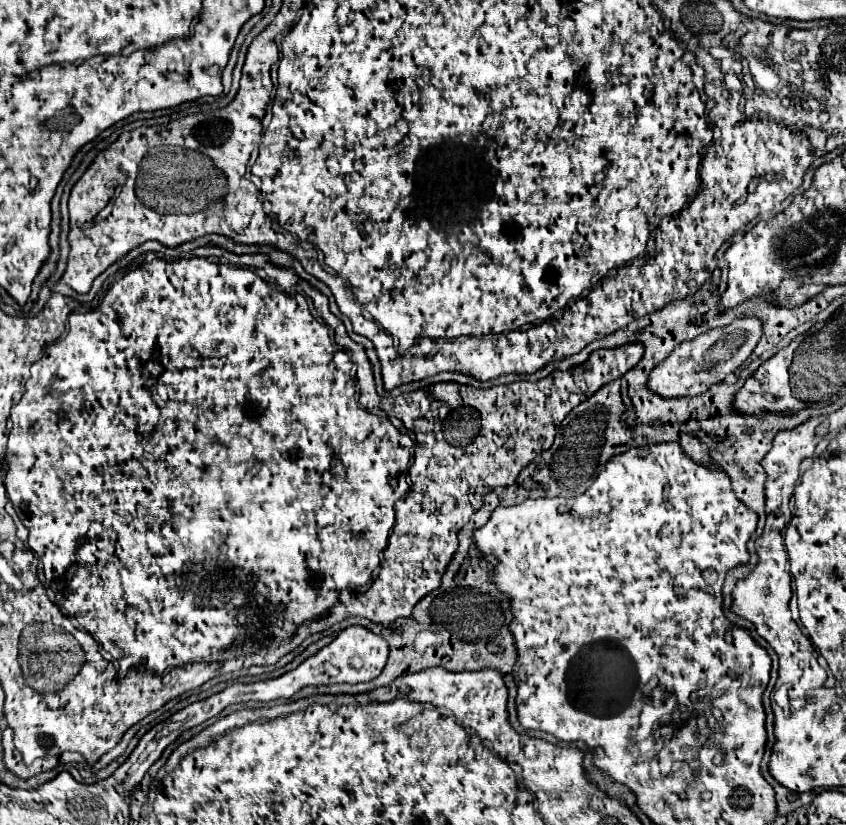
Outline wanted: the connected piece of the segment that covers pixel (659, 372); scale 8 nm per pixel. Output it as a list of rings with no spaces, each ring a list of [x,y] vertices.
[[[738,317],[730,325],[700,333],[692,341],[680,343],[666,361],[662,361],[648,379],[648,387],[658,395],[668,397],[684,397],[684,395],[700,395],[710,389],[710,385],[724,381],[730,373],[734,373],[754,351],[756,343],[762,337],[762,321],[752,317]]]

